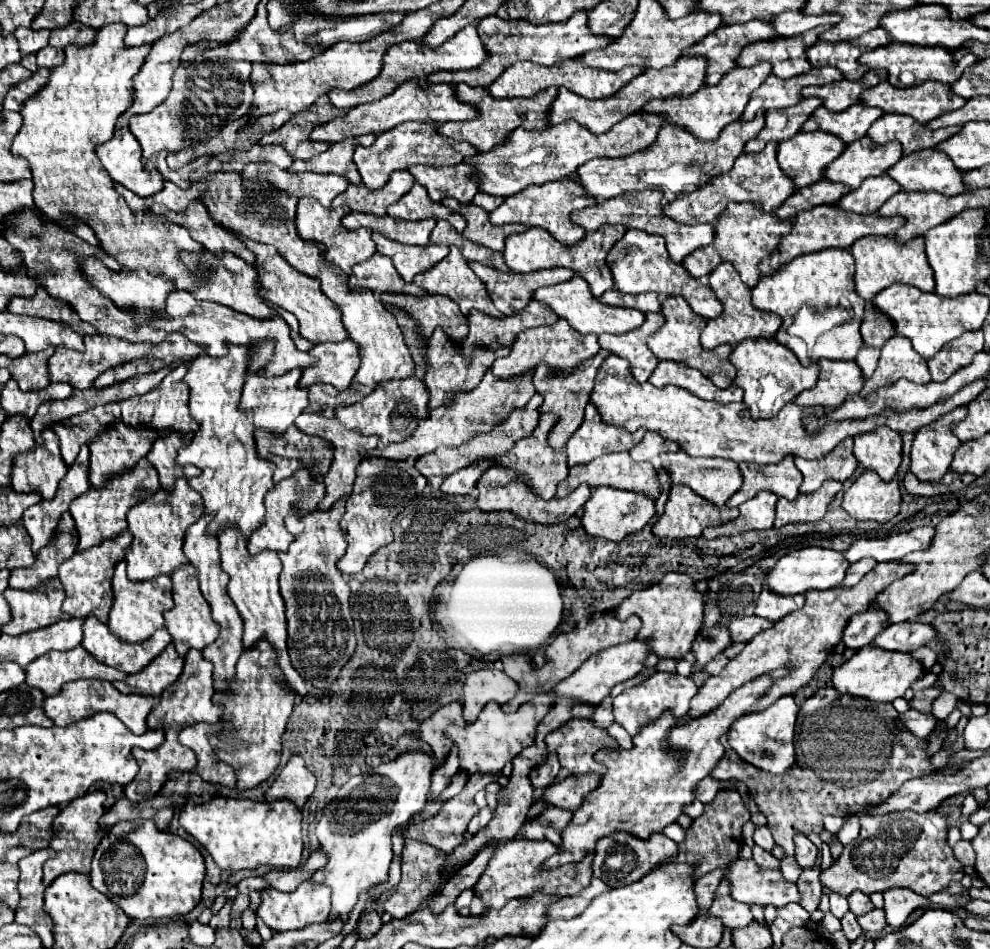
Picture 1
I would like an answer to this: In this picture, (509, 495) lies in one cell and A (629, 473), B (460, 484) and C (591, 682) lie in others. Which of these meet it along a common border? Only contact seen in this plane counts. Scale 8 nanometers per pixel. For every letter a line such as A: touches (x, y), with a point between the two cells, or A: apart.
A: touches (576, 488)
B: touches (480, 476)
C: apart

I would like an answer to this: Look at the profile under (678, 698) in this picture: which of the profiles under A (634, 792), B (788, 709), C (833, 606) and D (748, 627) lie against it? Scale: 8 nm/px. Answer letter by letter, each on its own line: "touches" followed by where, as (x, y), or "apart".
A: touches (656, 718)
B: apart
C: touches (690, 702)
D: apart

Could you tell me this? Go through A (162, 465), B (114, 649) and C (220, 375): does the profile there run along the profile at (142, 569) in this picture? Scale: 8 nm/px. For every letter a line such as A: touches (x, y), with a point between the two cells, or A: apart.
A: touches (174, 484)
B: apart
C: touches (199, 493)

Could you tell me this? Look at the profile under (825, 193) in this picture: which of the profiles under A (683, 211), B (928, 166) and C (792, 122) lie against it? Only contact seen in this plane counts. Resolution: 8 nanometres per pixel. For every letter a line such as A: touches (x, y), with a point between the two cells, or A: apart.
A: touches (785, 200)
B: apart
C: apart

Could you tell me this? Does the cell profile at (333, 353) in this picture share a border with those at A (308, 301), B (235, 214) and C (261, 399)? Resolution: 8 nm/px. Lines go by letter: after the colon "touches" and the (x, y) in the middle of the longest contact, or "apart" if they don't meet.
A: touches (332, 341)
B: touches (352, 377)
C: touches (298, 382)

